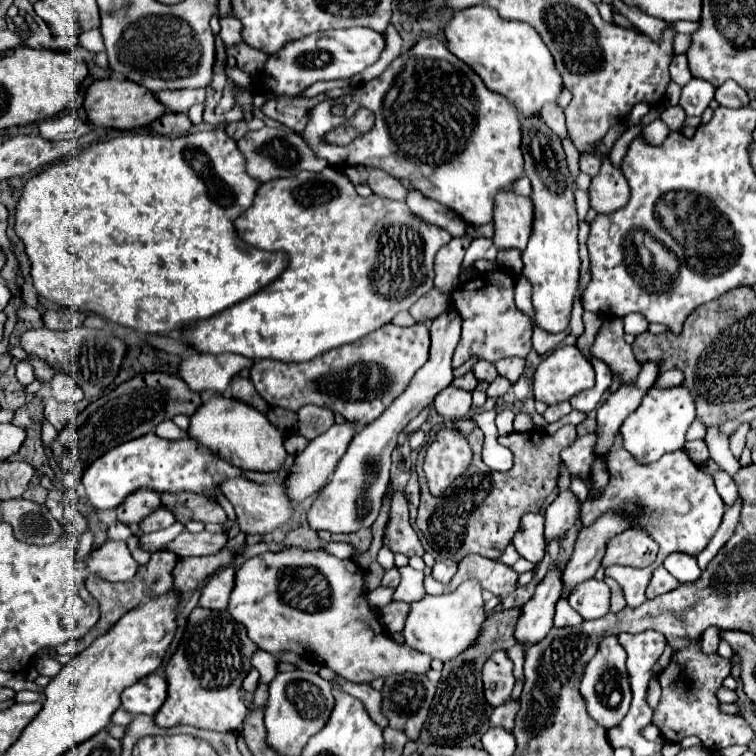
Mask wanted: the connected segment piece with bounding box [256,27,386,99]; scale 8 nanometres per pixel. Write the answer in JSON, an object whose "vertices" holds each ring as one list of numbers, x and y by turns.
{"vertices":[[352,27,352,29,338,29,328,33,314,33,304,39,292,41,284,45,284,49,276,55,270,55,264,71,256,77,256,89,264,93,268,99,272,97,296,97,308,85,316,81,330,81,330,79,346,79,352,75,362,73,366,67,374,65,384,51,386,41,382,33,376,33,368,27]]}

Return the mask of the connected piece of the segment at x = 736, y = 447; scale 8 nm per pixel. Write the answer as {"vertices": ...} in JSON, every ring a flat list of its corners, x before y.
{"vertices":[[744,423,740,425,740,429,730,437,730,451,734,457,740,457,742,449,744,449,744,439,746,439,746,433,750,431,750,423]]}

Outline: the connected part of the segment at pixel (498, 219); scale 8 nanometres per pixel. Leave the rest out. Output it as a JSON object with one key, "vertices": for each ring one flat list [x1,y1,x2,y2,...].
{"vertices":[[502,191,496,197,494,207,494,245,506,249,526,249,532,233,534,209,528,197,520,197,514,191]]}

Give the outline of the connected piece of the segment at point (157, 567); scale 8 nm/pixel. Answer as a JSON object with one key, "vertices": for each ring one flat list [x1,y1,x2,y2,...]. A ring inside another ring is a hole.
{"vertices":[[162,549,162,551,152,553,152,557,150,557,150,561,148,561,146,565,140,565,140,569,136,571,136,577,132,577,132,581,112,583,112,581,106,581,106,579,102,579,102,577,92,577,92,575,88,575,88,577,84,579,84,587,86,587,86,591,98,601,98,605,100,605,100,619,98,619,98,623,96,623,84,637,72,639,72,641,68,641,68,643,64,643,64,645,58,645,56,651,58,651,58,653,66,653,66,655,70,655,70,657,76,657,76,655,82,653,86,647,90,647,90,645,94,643,94,639,98,639,100,635,108,633,108,629,112,629,112,625,116,625,116,621,120,621,120,617,124,617,124,613,128,613,130,609,134,609,136,605,140,605,140,603,144,603,144,601,150,601,152,597,158,597,158,595,168,593,168,589,172,587,172,569,174,569,176,561,178,561,176,553]]}

